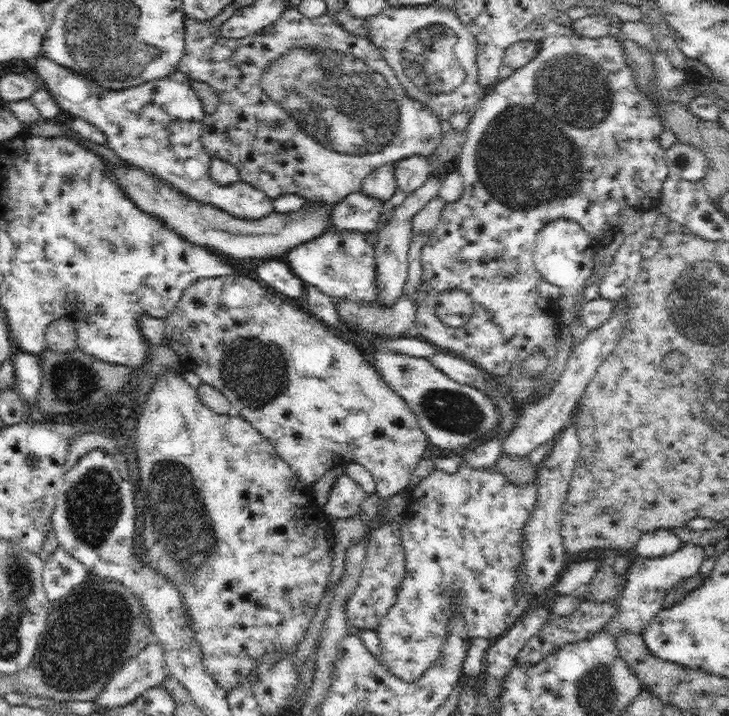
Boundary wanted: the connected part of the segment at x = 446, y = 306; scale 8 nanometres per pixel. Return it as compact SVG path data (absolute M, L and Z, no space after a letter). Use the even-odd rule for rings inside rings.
M445 290L436 300L434 313L438 315L443 326L461 327L471 317L473 302L463 290Z

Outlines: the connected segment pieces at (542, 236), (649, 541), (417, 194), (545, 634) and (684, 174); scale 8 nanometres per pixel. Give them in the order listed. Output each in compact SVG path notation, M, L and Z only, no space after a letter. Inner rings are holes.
M566 217L557 218L544 226L537 234L533 261L535 267L541 274L541 278L550 284L559 286L559 304L563 310L562 322L570 324L574 320L573 308L575 300L582 297L582 304L586 301L584 296L580 296L588 278L592 276L593 270L593 249L597 245L588 232L584 231L575 221Z
M656 529L645 532L634 547L640 558L658 558L676 553L682 545L675 530Z
M430 175L428 180L424 182L418 190L407 195L403 203L394 207L392 218L388 220L386 226L382 226L377 233L377 242L375 244L375 279L376 287L378 287L378 301L382 306L394 304L404 290L406 284L406 276L408 274L408 250L410 250L410 243L413 231L414 214L418 214L429 200L438 196L438 190L444 179L443 175Z
M582 600L580 606L568 616L555 616L540 629L540 632L533 636L519 652L516 664L518 666L534 666L543 661L549 654L560 650L564 644L580 642L592 638L597 632L604 630L604 625L611 619L616 612L616 604L610 602L592 602Z
M676 142L665 150L669 176L701 183L708 168L704 151L690 143Z

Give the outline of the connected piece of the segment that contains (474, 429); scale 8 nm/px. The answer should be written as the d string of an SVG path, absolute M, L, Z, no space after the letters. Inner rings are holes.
M382 341L375 346L373 355L375 368L386 384L404 399L416 416L427 440L442 451L455 451L462 446L468 446L490 430L497 430L502 422L498 407L486 393L452 380L436 368L430 359L396 353L388 349Z

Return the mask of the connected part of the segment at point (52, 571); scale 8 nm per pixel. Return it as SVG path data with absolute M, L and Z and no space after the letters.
M62 548L49 554L42 572L42 585L48 600L54 602L60 596L69 594L91 576L86 567Z

